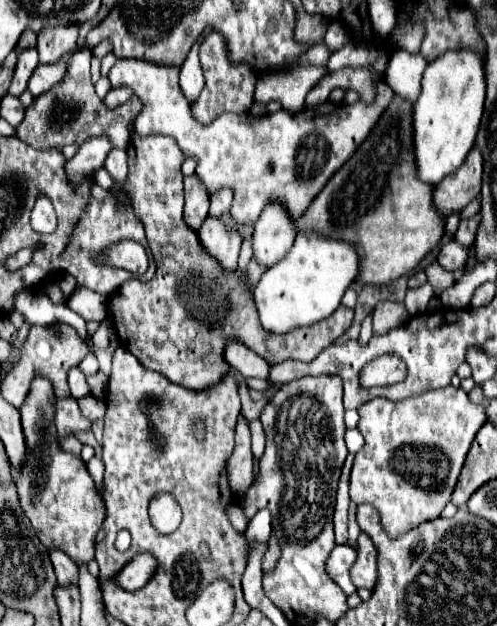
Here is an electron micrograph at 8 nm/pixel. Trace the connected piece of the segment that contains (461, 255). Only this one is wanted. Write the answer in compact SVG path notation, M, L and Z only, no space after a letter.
M448 241L448 243L442 247L440 255L438 255L438 263L440 263L440 267L444 267L446 271L456 271L456 269L460 269L460 267L466 263L466 259L468 259L468 247L458 245L456 241Z

